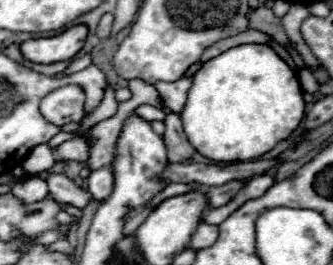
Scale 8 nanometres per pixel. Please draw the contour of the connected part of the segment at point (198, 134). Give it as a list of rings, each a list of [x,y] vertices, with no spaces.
[[[241,44],[217,58],[207,60],[195,74],[185,110],[181,112],[185,134],[191,146],[213,162],[243,162],[269,152],[277,142],[285,140],[301,122],[305,114],[303,90],[297,74],[289,64],[271,48],[263,44]]]

